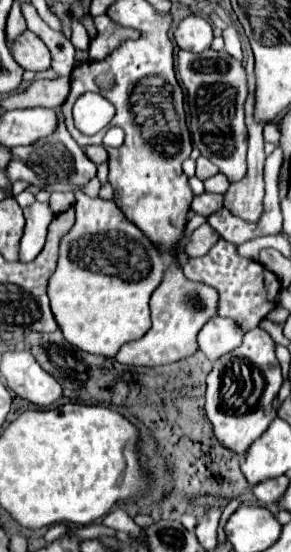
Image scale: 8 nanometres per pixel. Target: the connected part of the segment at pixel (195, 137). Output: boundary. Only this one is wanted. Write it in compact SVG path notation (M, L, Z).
M178 51L178 75L188 93L190 107L190 135L200 153L210 159L220 173L224 173L230 181L240 181L246 175L246 149L248 149L248 129L244 123L244 101L248 97L248 79L240 61L232 59L226 51Z

